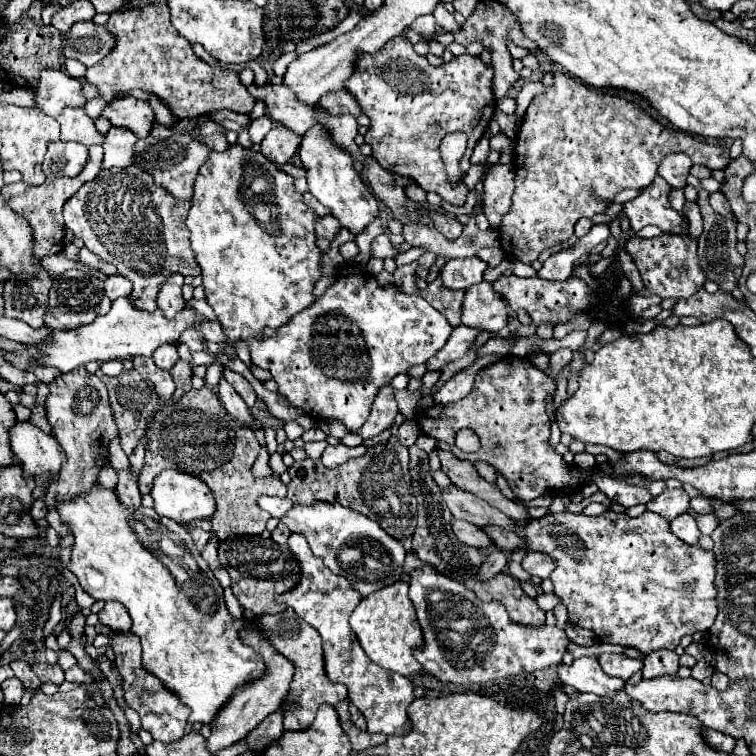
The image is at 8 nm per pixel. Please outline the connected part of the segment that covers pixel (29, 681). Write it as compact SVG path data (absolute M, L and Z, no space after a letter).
M14 660L12 664L12 670L14 670L14 676L24 684L26 690L34 690L34 692L40 692L40 680L38 676L32 672L32 668L24 662L24 660Z

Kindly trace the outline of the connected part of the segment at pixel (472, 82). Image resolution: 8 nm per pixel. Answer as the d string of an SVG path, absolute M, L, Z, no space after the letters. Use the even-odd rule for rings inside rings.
M402 32L400 36L394 36L382 52L360 54L356 58L354 74L346 80L346 90L370 118L370 128L364 138L366 144L372 146L372 156L378 164L392 174L414 180L426 192L440 194L446 202L462 206L468 188L464 182L456 186L448 182L438 148L446 134L466 132L468 150L462 158L462 166L468 168L470 154L484 136L496 110L492 78L494 68L470 54L462 54L440 68L432 66L424 56L414 52L412 42Z

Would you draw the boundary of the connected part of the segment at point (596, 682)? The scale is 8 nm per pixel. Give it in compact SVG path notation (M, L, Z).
M582 656L574 660L572 666L560 664L558 678L578 692L592 692L596 696L614 696L626 684L622 678L608 676L600 666L598 656Z

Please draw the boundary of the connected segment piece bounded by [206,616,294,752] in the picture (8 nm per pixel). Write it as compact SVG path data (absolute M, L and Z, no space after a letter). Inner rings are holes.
M242 616L242 626L240 626L240 638L244 644L250 644L266 662L266 674L262 676L262 680L256 680L254 684L248 686L248 690L238 690L234 692L234 700L230 700L230 704L226 704L226 708L222 708L222 712L218 714L218 728L214 728L212 736L206 740L206 746L210 752L216 752L220 748L226 748L230 744L236 744L238 740L242 740L250 730L254 730L268 714L276 712L282 704L282 700L286 698L288 690L290 690L290 682L294 676L294 664L282 656L258 630L258 626L254 626L252 622L254 616Z

